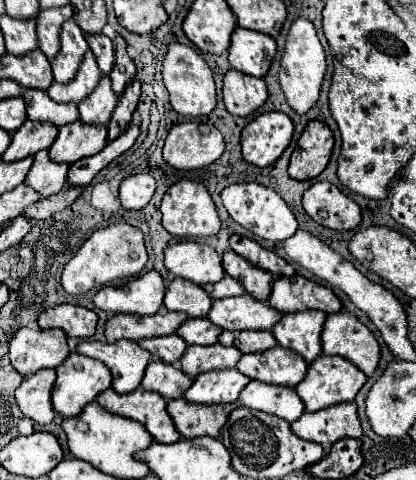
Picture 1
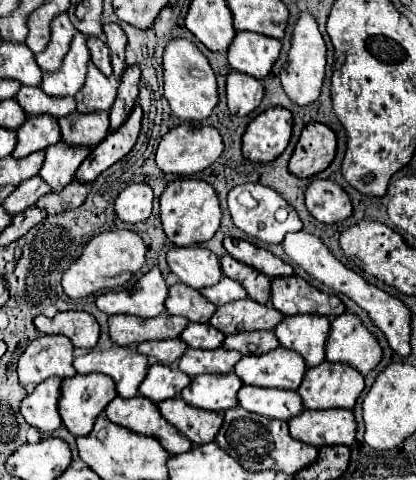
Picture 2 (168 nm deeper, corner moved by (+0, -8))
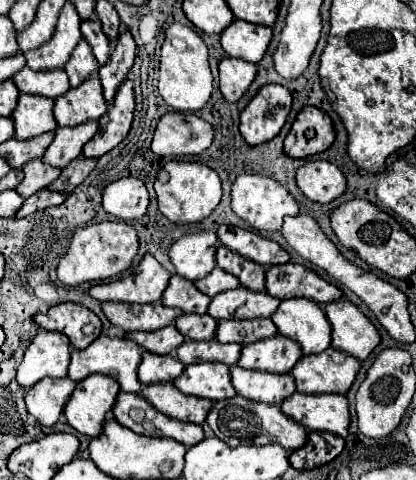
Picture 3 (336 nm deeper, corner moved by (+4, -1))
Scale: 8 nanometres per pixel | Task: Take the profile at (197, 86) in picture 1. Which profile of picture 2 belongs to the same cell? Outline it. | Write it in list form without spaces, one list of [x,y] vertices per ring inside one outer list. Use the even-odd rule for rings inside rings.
[[[186,38],[170,40],[164,50],[164,96],[180,120],[204,120],[218,104],[214,70],[200,48]]]

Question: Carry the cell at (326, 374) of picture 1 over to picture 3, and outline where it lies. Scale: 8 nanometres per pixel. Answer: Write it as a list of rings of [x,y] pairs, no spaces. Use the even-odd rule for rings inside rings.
[[[328,347],[318,355],[304,355],[292,369],[298,393],[346,395],[360,369],[360,361],[348,353]]]

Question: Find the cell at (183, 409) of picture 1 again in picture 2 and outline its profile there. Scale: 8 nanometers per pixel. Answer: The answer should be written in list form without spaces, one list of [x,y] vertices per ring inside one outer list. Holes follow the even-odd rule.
[[[180,396],[162,400],[158,404],[158,410],[172,426],[176,426],[194,444],[212,442],[216,432],[222,426],[222,412],[208,412],[208,410],[192,408],[190,404],[184,404]]]

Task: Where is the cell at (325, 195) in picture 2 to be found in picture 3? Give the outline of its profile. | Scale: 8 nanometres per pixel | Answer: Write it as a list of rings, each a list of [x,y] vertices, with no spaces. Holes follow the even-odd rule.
[[[308,161],[296,171],[300,191],[316,203],[330,203],[346,191],[346,177],[328,161]]]

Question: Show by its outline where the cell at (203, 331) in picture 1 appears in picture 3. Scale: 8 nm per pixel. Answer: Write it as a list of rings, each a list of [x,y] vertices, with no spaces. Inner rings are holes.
[[[180,315],[176,319],[176,329],[186,337],[186,339],[196,339],[196,341],[210,341],[216,337],[218,321],[212,319],[210,315]]]

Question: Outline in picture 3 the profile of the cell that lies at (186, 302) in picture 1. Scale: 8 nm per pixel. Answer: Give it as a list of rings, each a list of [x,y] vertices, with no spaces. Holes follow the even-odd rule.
[[[178,275],[170,277],[166,291],[162,293],[162,303],[166,307],[178,307],[184,313],[206,313],[210,305],[210,297],[200,293],[192,281],[182,279]]]

